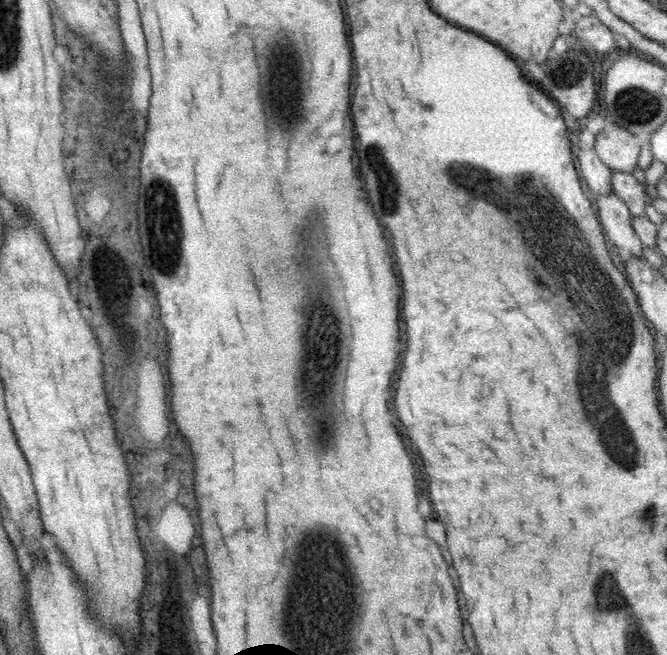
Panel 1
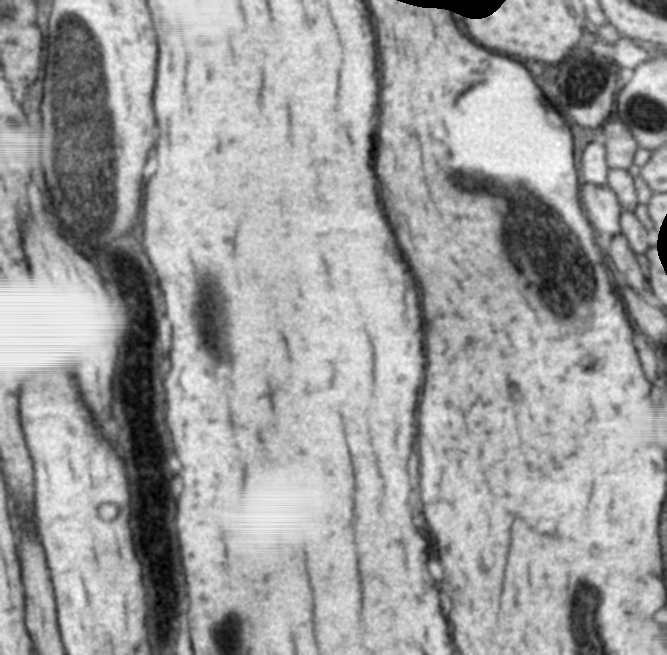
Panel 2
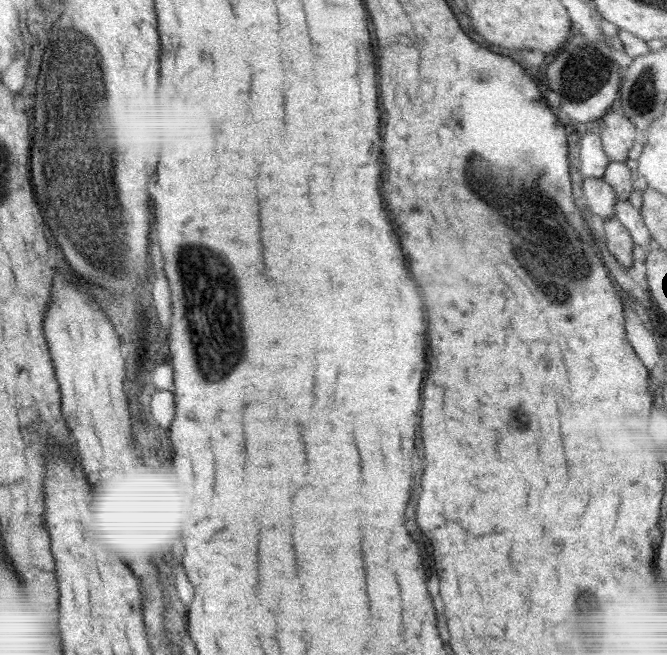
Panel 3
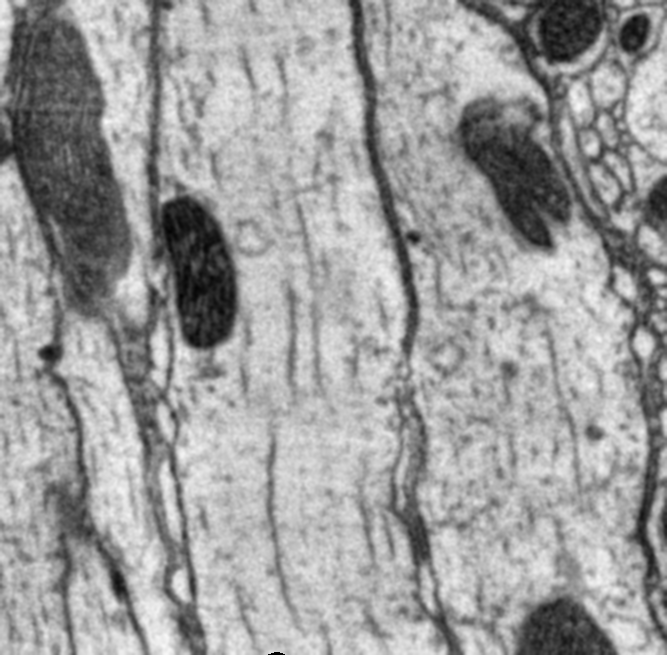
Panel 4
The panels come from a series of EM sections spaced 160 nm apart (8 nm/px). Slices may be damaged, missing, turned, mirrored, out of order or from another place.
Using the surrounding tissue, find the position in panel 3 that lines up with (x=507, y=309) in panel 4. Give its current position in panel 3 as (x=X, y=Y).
(x=516, y=349)

